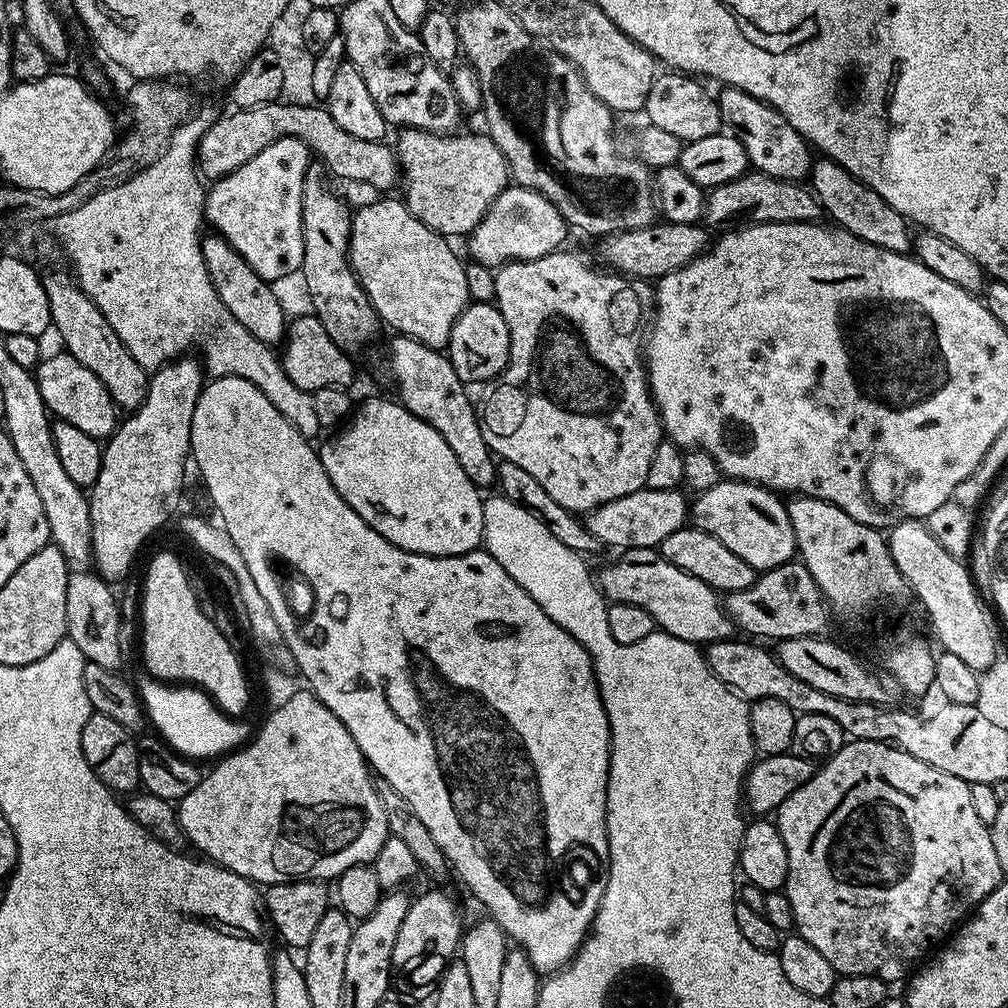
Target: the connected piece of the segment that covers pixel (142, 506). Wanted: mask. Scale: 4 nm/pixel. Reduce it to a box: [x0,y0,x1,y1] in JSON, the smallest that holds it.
[90,354,206,582]

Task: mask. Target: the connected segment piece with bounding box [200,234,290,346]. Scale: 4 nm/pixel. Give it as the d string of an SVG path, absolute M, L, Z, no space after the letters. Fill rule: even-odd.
M205 235L200 241L200 249L210 282L214 290L218 290L218 298L222 298L222 306L226 306L226 310L230 310L230 314L234 314L234 318L238 318L238 322L242 322L242 326L258 338L258 342L269 346L279 345L287 333L290 320L284 317L284 308L272 289L275 287L269 281L258 278L258 274L250 270L246 258L242 258L242 254L238 254L238 250L231 248L221 236Z

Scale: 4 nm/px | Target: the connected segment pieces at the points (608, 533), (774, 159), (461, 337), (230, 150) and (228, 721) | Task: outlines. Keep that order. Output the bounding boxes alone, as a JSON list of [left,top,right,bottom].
[[583,488,690,550],[716,86,813,181],[446,302,510,386],[194,102,401,188],[136,674,252,760]]

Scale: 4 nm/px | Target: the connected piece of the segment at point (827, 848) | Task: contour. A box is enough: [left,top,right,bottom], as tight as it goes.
[774,739,1002,982]

